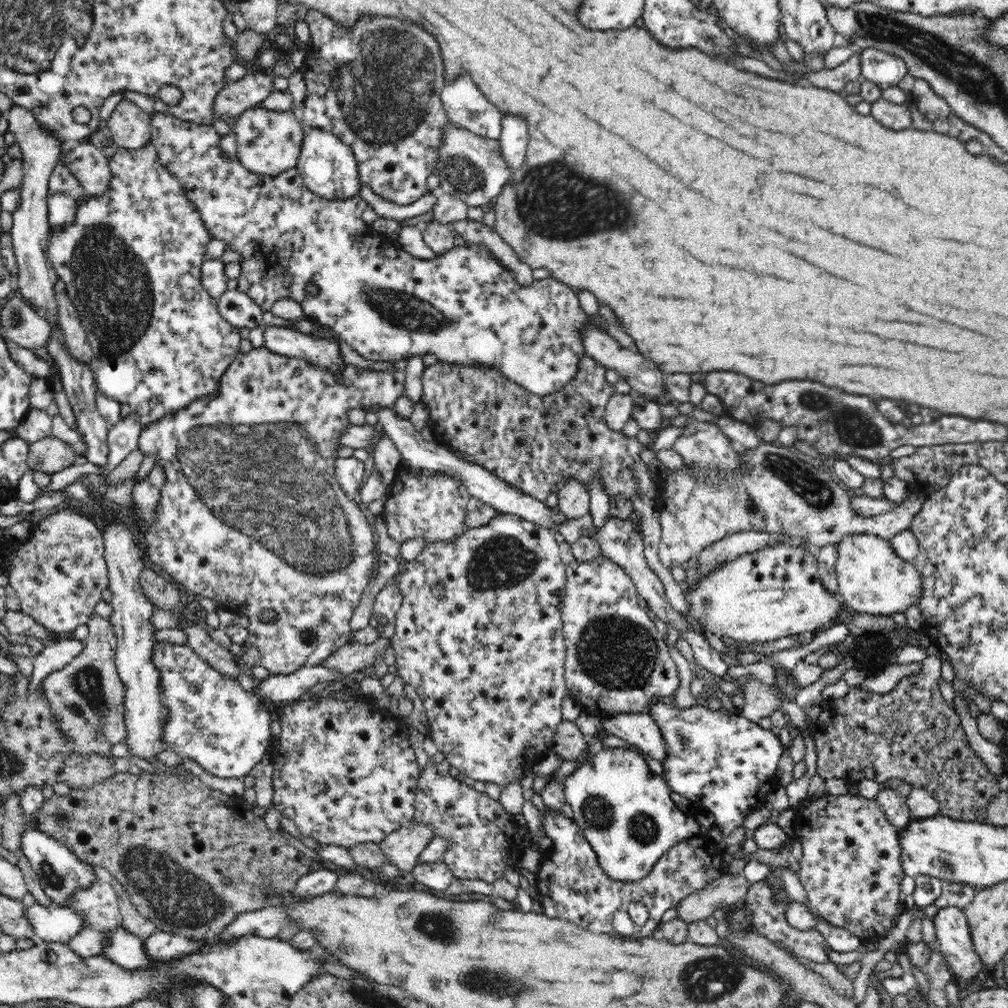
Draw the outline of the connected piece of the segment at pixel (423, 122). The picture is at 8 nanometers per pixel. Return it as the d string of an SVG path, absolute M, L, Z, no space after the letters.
M310 9L305 21L312 38L300 68L307 85L303 126L322 128L343 140L356 157L360 181L376 195L400 206L416 202L428 192L427 178L440 158L438 146L448 126L440 98L446 80L438 42L418 24L388 16L360 16L348 29Z

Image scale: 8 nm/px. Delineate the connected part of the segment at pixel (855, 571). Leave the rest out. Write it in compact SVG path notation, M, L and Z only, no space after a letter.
M848 534L836 547L837 592L848 609L874 616L892 616L896 612L904 614L910 606L918 605L922 592L920 572L912 562L902 560L889 541L872 534Z

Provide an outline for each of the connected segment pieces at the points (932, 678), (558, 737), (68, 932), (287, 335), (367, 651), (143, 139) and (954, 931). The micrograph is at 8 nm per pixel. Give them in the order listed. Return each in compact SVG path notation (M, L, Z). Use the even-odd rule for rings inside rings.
M927 655L922 661L922 670L918 674L912 674L910 676L903 677L894 689L886 694L878 694L868 690L860 689L860 687L850 687L849 691L844 697L834 699L823 706L823 711L815 721L806 722L806 727L810 735L813 736L816 745L817 754L817 774L822 778L842 778L846 784L854 785L859 780L868 779L875 780L881 784L906 782L910 784L911 788L923 788L927 790L940 804L940 810L938 814L948 816L953 819L969 820L974 819L976 822L982 824L986 823L987 805L992 797L996 796L1001 790L998 784L998 777L990 772L990 769L986 767L986 764L982 761L982 758L976 755L976 752L972 749L972 746L966 740L966 734L962 725L960 725L960 719L956 714L956 711L952 709L942 697L940 689L938 688L938 680L941 679L940 672L942 668L942 662L940 659L933 655Z
M562 719L557 726L553 741L557 755L568 762L576 762L576 758L586 748L587 738L580 732L575 721Z
M34 903L27 908L27 915L40 942L67 944L84 926L82 917L65 905L44 907Z
M263 326L264 347L282 356L304 359L339 375L345 367L338 344L288 327Z
M378 637L372 644L360 644L358 641L342 645L322 666L334 669L346 676L361 672L364 668L374 667L378 658L383 658L391 639Z
M122 99L105 122L114 142L122 148L144 148L151 142L151 114Z
M956 907L942 908L933 918L939 949L954 976L974 978L986 972L974 950L967 916Z

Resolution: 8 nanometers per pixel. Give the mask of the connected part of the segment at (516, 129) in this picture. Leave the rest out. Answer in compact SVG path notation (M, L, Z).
M503 116L499 138L502 157L510 169L517 169L527 153L528 124L520 116Z

